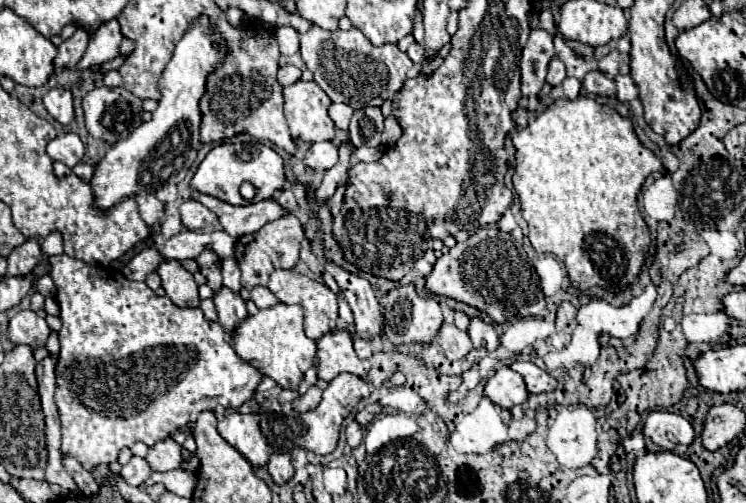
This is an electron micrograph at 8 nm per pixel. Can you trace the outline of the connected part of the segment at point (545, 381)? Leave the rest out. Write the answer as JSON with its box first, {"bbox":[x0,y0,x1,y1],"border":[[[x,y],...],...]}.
{"bbox":[511,362,557,394],"border":[[[513,362],[511,368],[523,376],[523,380],[527,384],[527,390],[531,394],[553,392],[557,388],[557,380],[549,372],[537,368],[533,362]]]}

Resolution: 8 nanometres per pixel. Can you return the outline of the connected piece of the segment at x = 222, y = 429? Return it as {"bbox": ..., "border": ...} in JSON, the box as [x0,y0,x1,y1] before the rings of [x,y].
{"bbox":[217,374,373,468],"border":[[[339,374],[329,382],[329,386],[323,390],[323,400],[315,410],[309,410],[305,414],[299,414],[295,410],[285,410],[279,414],[229,414],[225,420],[219,422],[217,430],[227,440],[237,452],[241,452],[247,462],[253,468],[261,468],[269,462],[271,454],[281,454],[281,452],[291,452],[293,448],[305,448],[315,454],[329,454],[337,446],[339,438],[339,428],[345,420],[345,416],[351,412],[353,406],[361,398],[367,398],[373,392],[373,388],[359,376],[353,374]]]}

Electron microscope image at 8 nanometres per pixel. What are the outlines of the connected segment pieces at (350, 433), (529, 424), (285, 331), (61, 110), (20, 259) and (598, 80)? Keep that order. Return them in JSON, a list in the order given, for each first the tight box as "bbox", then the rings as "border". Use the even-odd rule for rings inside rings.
[{"bbox":[345,420,363,448],"border":[[[355,420],[349,422],[345,434],[347,434],[347,444],[349,444],[351,448],[357,448],[357,446],[361,444],[361,440],[363,440],[363,430],[361,430],[361,426],[359,426]]]},{"bbox":[509,414,535,442],"border":[[[525,414],[521,418],[513,418],[509,422],[509,438],[515,442],[525,440],[531,432],[535,432],[535,422],[531,418],[527,418]]]},{"bbox":[233,304,317,390],"border":[[[277,304],[265,310],[259,310],[255,316],[249,316],[233,334],[233,348],[237,356],[257,370],[263,376],[275,380],[281,388],[297,390],[303,374],[317,364],[317,342],[307,338],[303,332],[303,310],[297,304]]]},{"bbox":[43,88,75,124],"border":[[[51,88],[43,96],[43,104],[47,112],[61,124],[69,124],[75,114],[73,114],[73,94],[69,88]]]},{"bbox":[7,238,43,276],"border":[[[29,238],[25,244],[13,248],[13,252],[9,254],[7,262],[7,274],[9,276],[27,276],[35,270],[35,266],[43,260],[43,252],[37,244],[37,240]]]},{"bbox":[583,72,615,96],"border":[[[589,72],[583,80],[583,88],[589,94],[597,94],[597,96],[615,96],[615,82],[609,80],[603,72]]]}]

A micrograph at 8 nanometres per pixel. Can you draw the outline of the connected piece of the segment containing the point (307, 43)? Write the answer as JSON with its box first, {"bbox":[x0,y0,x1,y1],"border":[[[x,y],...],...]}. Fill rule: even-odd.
{"bbox":[301,26,421,110],"border":[[[311,26],[309,32],[301,34],[301,58],[331,102],[343,102],[355,110],[381,106],[385,100],[391,100],[409,78],[417,78],[421,72],[421,66],[401,52],[397,44],[373,46],[357,28],[345,32]]]}

